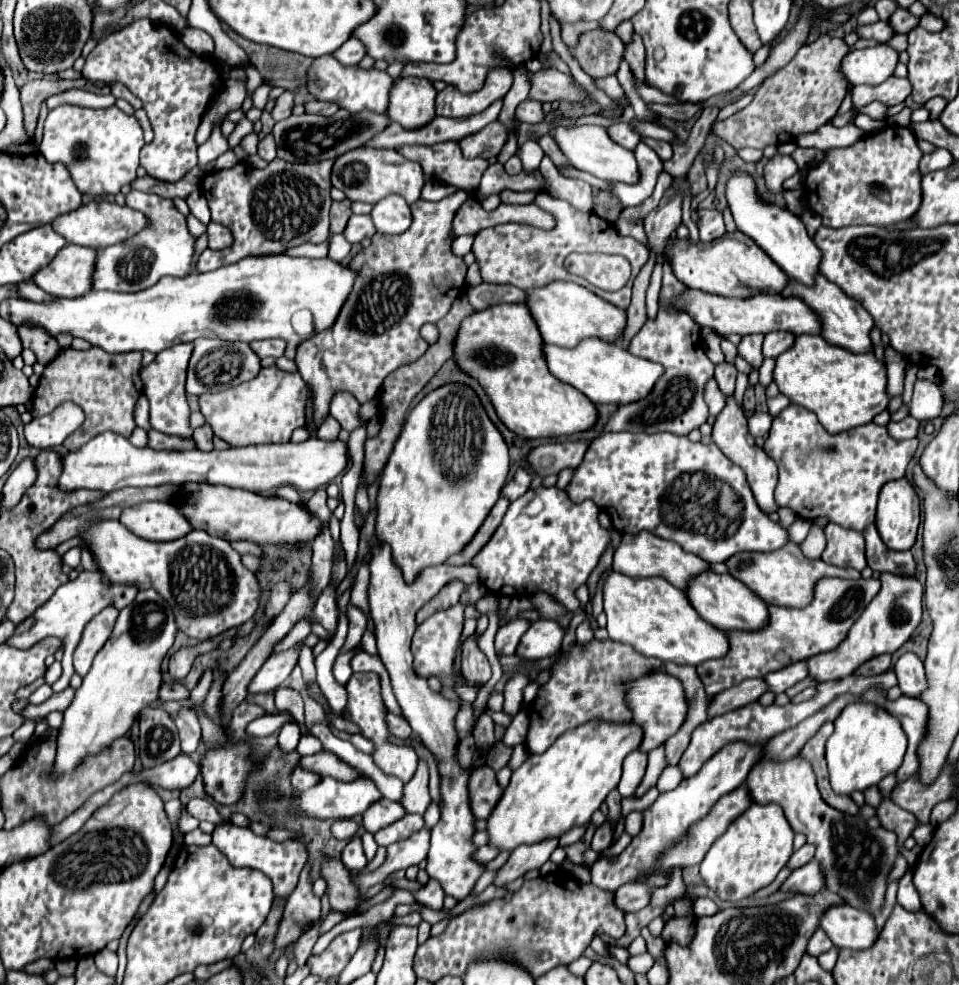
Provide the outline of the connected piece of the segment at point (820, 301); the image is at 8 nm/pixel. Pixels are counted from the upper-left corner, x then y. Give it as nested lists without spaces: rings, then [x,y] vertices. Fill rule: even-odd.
[[[817,276],[815,286],[807,288],[795,280],[789,282],[789,286],[783,290],[783,296],[801,296],[801,300],[805,300],[807,304],[811,304],[811,308],[819,314],[821,322],[823,322],[823,332],[821,336],[841,348],[847,348],[851,352],[873,352],[873,344],[871,344],[871,330],[873,330],[873,320],[871,314],[867,310],[863,310],[863,306],[859,306],[859,302],[855,302],[853,298],[849,298],[845,292],[841,292],[839,286],[833,286],[825,276]]]

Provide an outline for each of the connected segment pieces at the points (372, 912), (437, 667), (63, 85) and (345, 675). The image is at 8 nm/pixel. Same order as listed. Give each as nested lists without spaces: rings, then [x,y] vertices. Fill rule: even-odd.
[[[402,889],[395,890],[393,895],[385,902],[371,907],[364,913],[344,919],[335,925],[331,930],[325,932],[325,934],[317,940],[317,944],[313,946],[313,952],[311,952],[311,954],[321,954],[321,952],[325,950],[325,946],[327,946],[333,938],[343,932],[359,927],[375,927],[376,924],[382,920],[391,917],[394,914],[396,906],[399,904],[412,905],[416,902],[414,897],[406,897],[406,900],[408,901],[402,902]]]
[[[455,604],[455,606],[447,608],[447,610],[435,612],[423,624],[417,626],[415,636],[413,636],[413,644],[411,644],[411,650],[413,650],[413,656],[415,656],[413,668],[415,668],[415,674],[417,676],[423,676],[423,678],[437,676],[441,680],[441,686],[443,688],[457,688],[459,684],[463,684],[463,686],[471,686],[475,690],[481,690],[483,684],[471,684],[461,674],[461,670],[455,668],[455,658],[457,658],[457,650],[459,650],[461,634],[463,634],[465,608],[466,605],[464,604]],[[455,676],[459,676],[459,680],[455,680]]]
[[[41,78],[41,80],[29,80],[23,88],[21,88],[21,102],[23,102],[23,112],[25,112],[25,128],[27,132],[31,132],[31,136],[35,134],[35,126],[37,126],[37,118],[39,118],[39,108],[41,104],[53,96],[53,94],[61,94],[65,90],[71,88],[81,88],[81,90],[89,90],[95,94],[109,94],[111,88],[103,86],[97,88],[91,82],[87,82],[85,78],[79,80],[61,80],[61,78]]]
[[[349,651],[344,654],[339,654],[336,658],[335,664],[333,665],[333,675],[338,683],[346,684],[351,677],[353,671],[350,666],[351,658],[356,652]]]

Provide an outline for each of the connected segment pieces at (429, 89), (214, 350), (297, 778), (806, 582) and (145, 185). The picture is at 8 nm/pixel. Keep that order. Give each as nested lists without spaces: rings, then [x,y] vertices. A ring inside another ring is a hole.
[[[397,78],[389,100],[389,118],[403,128],[423,128],[435,114],[437,90],[423,78]]]
[[[193,340],[193,354],[189,360],[189,370],[187,370],[187,392],[189,394],[205,394],[205,392],[217,392],[223,390],[231,380],[233,386],[241,382],[253,380],[261,370],[259,358],[255,352],[249,348],[249,344],[243,342],[225,342],[225,340]]]
[[[295,768],[293,774],[291,774],[293,788],[299,790],[299,792],[301,792],[301,790],[307,790],[307,788],[311,788],[311,786],[315,786],[317,780],[319,780],[317,774],[311,774],[311,772],[305,772],[305,770],[299,770],[299,768]]]
[[[787,544],[775,552],[741,552],[727,560],[729,574],[747,584],[759,598],[763,598],[769,606],[787,606],[787,608],[805,608],[811,604],[811,596],[815,594],[815,584],[823,576],[835,578],[861,578],[861,572],[855,568],[839,568],[825,564],[821,560],[807,560],[797,544]]]
[[[143,176],[143,178],[137,178],[135,182],[131,182],[131,188],[139,190],[139,192],[149,192],[155,184],[159,184],[159,180],[155,180],[151,176]]]

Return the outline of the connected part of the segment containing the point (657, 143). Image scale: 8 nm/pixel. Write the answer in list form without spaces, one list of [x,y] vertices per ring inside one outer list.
[[[643,138],[643,142],[653,148],[663,160],[669,160],[673,156],[673,150],[671,150],[671,144],[669,142],[663,142],[663,140],[655,140],[655,138]]]

